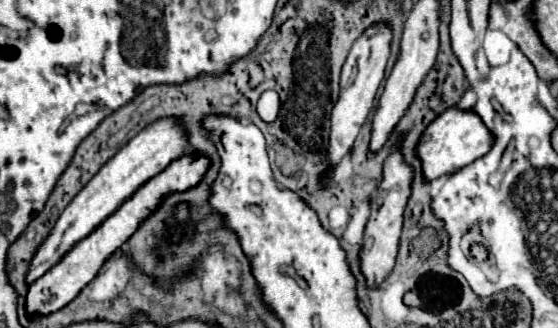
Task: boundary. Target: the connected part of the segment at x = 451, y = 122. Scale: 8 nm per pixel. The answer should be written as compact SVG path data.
M451 107L445 113L441 113L423 131L417 143L417 157L421 161L423 179L433 181L441 175L455 173L465 165L469 165L471 161L483 157L489 149L491 149L491 133L487 133L487 127L483 125L483 121L479 121L479 117L475 117L475 113L471 111L461 111L457 107Z

